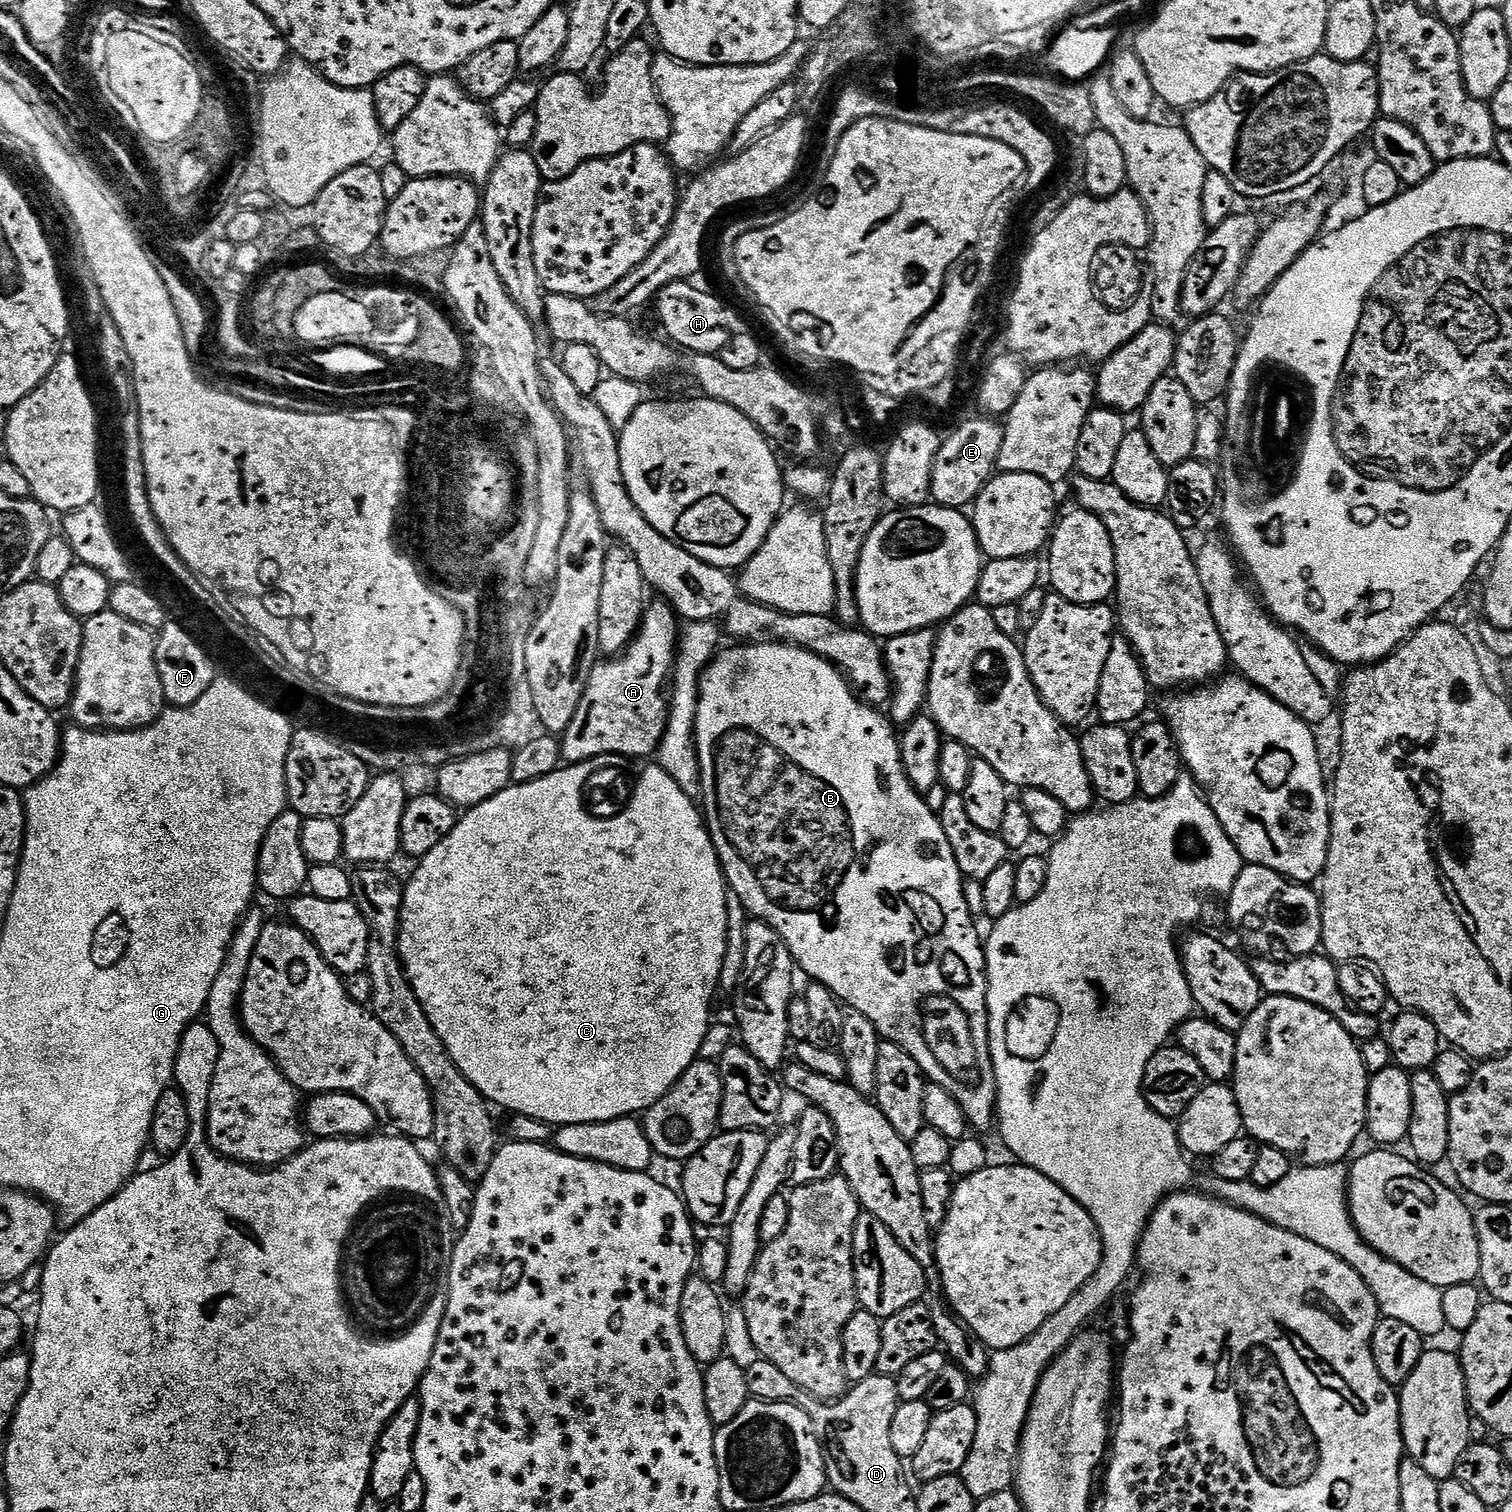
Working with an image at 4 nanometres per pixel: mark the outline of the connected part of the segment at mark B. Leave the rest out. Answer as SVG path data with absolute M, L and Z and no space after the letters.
M748 642L748 643L745 643L745 644L744 644L744 645L743 645L743 646L736 646L736 647L740 647L740 648L732 648L732 649L730 649L730 650L729 650L729 652L724 652L724 651L721 651L721 652L720 652L720 653L719 653L719 655L717 655L717 656L716 656L716 657L715 657L715 659L713 659L713 661L712 661L712 663L711 663L711 664L709 664L709 665L708 665L708 667L707 667L707 668L705 668L705 670L704 670L704 675L703 675L703 676L701 676L701 678L700 678L700 697L699 697L699 698L698 698L698 718L697 718L697 719L696 719L696 753L697 753L697 754L698 754L698 762L699 762L699 763L700 763L700 796L701 796L701 797L702 797L702 811L703 811L703 813L704 813L704 819L705 819L705 821L706 821L706 823L707 823L707 826L708 826L708 832L709 832L709 834L711 834L711 836L712 836L712 841L713 841L713 842L714 842L714 846L715 846L715 847L716 847L716 853L717 853L717 854L718 854L718 855L720 855L720 864L721 864L721 865L722 865L722 867L723 867L723 868L724 868L724 878L725 878L725 880L727 880L727 881L728 881L728 886L729 886L729 889L730 889L730 892L731 892L731 895L734 895L734 896L736 896L736 897L738 897L738 898L739 898L739 899L740 899L740 901L741 901L741 902L743 902L743 904L744 904L744 909L745 909L745 910L746 910L746 911L748 911L748 915L749 915L749 917L752 917L752 918L755 918L755 919L758 919L758 920L764 920L764 921L766 921L766 922L767 922L767 923L768 923L768 925L770 925L770 926L771 926L771 927L772 927L772 928L773 928L773 929L774 929L774 930L778 930L778 934L779 934L779 935L780 935L780 937L782 937L782 938L783 938L783 939L784 939L784 941L785 941L785 942L786 942L786 946L787 946L787 947L788 947L788 949L789 949L789 950L790 950L790 954L791 954L791 955L792 955L792 958L793 958L793 961L794 961L794 964L795 964L795 967L796 967L796 968L797 968L797 969L799 969L799 971L800 971L800 968L801 968L801 970L802 970L802 971L804 971L804 972L805 972L805 974L806 974L806 975L808 975L808 976L809 976L809 977L808 977L808 978L807 978L807 979L808 979L808 980L809 980L809 981L812 981L812 982L815 982L815 983L818 983L818 984L821 984L821 985L822 985L822 986L826 986L826 987L827 987L827 988L828 988L828 989L830 989L830 990L831 990L831 992L833 992L833 993L834 993L834 994L835 994L835 995L836 995L836 999L837 999L837 1000L839 1000L839 1001L840 1001L840 1003L841 1003L841 1004L843 1004L843 1005L845 1005L845 1006L847 1006L847 1007L848 1007L848 1008L849 1008L849 1009L851 1009L851 1011L852 1011L852 1012L857 1012L857 1013L858 1013L858 1014L860 1014L860 1015L864 1015L864 1016L865 1016L865 1017L866 1017L866 1018L868 1018L868 1019L869 1019L869 1020L870 1020L870 1022L872 1022L872 1023L873 1023L873 1024L874 1024L874 1026L875 1026L875 1027L876 1027L876 1028L877 1028L877 1030L878 1030L878 1032L879 1032L879 1033L880 1033L880 1035L881 1035L881 1037L883 1037L883 1039L884 1039L884 1040L885 1040L885 1041L887 1041L887 1043L889 1043L889 1044L896 1044L896 1045L898 1045L898 1046L899 1046L899 1048L904 1048L904 1049L905 1049L905 1050L907 1050L907 1052L908 1052L908 1053L909 1053L909 1054L910 1054L910 1058L914 1058L914 1062L918 1062L918 1066L919 1066L919 1067L920 1067L920 1069L922 1069L922 1070L923 1070L923 1071L924 1071L924 1074L925 1074L925 1077L927 1077L927 1079L928 1079L928 1080L929 1080L929 1081L931 1081L931 1083L934 1083L934 1084L937 1084L937 1085L938 1085L938 1086L942 1086L942 1087L943 1087L943 1088L944 1088L944 1089L945 1089L945 1090L947 1090L947 1091L948 1091L948 1093L949 1093L949 1094L950 1094L950 1095L951 1095L951 1096L952 1096L952 1097L953 1097L953 1098L955 1098L955 1099L956 1099L956 1101L957 1101L957 1102L958 1102L958 1106L962 1106L962 1110L963 1110L963 1111L964 1111L964 1112L965 1112L965 1114L967 1114L967 1115L968 1115L968 1122L969 1122L969 1125L971 1125L971 1127L972 1127L972 1128L973 1128L973 1129L976 1129L976 1128L988 1128L988 1127L990 1127L990 1126L991 1126L991 1124L992 1124L992 1127L993 1127L993 1124L994 1124L994 1113L995 1113L995 1110L996 1110L996 1075L995 1075L995 1074L994 1074L994 1066L993 1066L993 1065L992 1065L992 1055L991 1055L991 1054L990 1054L990 1046L989 1046L989 1045L988 1045L988 969L987 969L987 968L985 968L985 966L984 966L984 944L983 944L983 943L982 943L982 936L979 936L979 934L978 934L978 933L976 933L976 924L977 924L977 921L976 921L976 920L975 920L975 919L974 919L974 917L973 917L973 916L972 916L972 915L971 915L971 914L970 914L970 910L969 910L969 909L968 909L968 903L967 903L967 902L966 902L966 898L965 898L965 897L964 897L964 886L965 886L965 883L966 883L966 880L965 880L965 877L963 877L963 876L961 876L961 875L960 875L960 871L959 871L959 870L958 870L958 862L954 862L954 850L950 850L950 842L946 842L946 834L945 834L945 832L943 832L943 831L942 831L942 822L941 822L941 821L940 821L940 817L939 817L939 815L938 815L938 813L936 813L936 812L935 812L935 811L934 811L934 810L930 810L930 806L929 806L929 805L928 805L928 802L927 802L927 799L925 799L925 797L924 797L924 796L923 796L923 795L921 795L921 793L919 793L919 792L917 792L917 791L916 791L916 787L914 787L914 785L913 785L913 784L912 784L912 783L911 783L911 782L910 782L910 778L909 778L909 777L908 777L908 775L907 775L907 774L906 774L906 770L905 770L905 769L904 769L904 762L903 762L903 760L902 760L902 754L901 754L901 753L900 753L900 741L899 741L899 739L898 739L898 732L897 732L897 729L896 729L896 728L895 728L895 727L894 727L894 725L893 725L893 723L892 723L892 721L891 721L891 719L889 719L889 717L888 717L888 716L887 716L887 715L885 715L885 713L884 713L884 716L883 716L883 714L882 714L882 713L880 713L880 712L883 712L883 711L881 711L881 709L880 709L880 708L879 708L879 707L876 707L876 706L873 706L873 705L870 705L870 704L865 704L865 703L864 703L864 701L863 701L863 700L861 700L861 699L860 699L860 697L859 697L859 695L857 695L857 693L856 693L856 692L855 692L855 691L854 691L854 689L853 689L853 687L852 687L852 685L851 685L851 684L849 684L849 683L848 683L848 677L847 677L847 676L845 676L845 675L844 675L844 673L843 673L843 672L841 672L841 671L840 671L840 669L838 669L838 668L835 668L835 667L834 667L834 666L833 666L833 664L831 664L831 663L830 663L830 662L829 662L829 660L824 660L824 659L822 659L822 658L821 658L821 657L820 657L820 656L819 656L819 655L818 655L818 654L814 654L814 653L813 653L813 652L811 652L811 651L810 651L810 650L806 650L806 649L805 649L805 648L799 648L799 647L798 647L798 646L794 646L794 645L793 645L793 644L782 644L782 643L779 643L779 642Z

